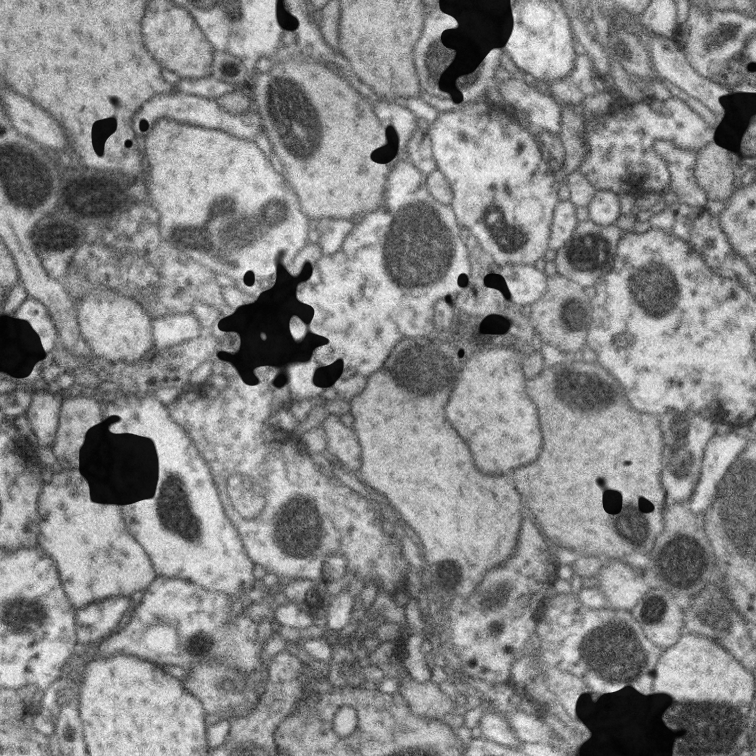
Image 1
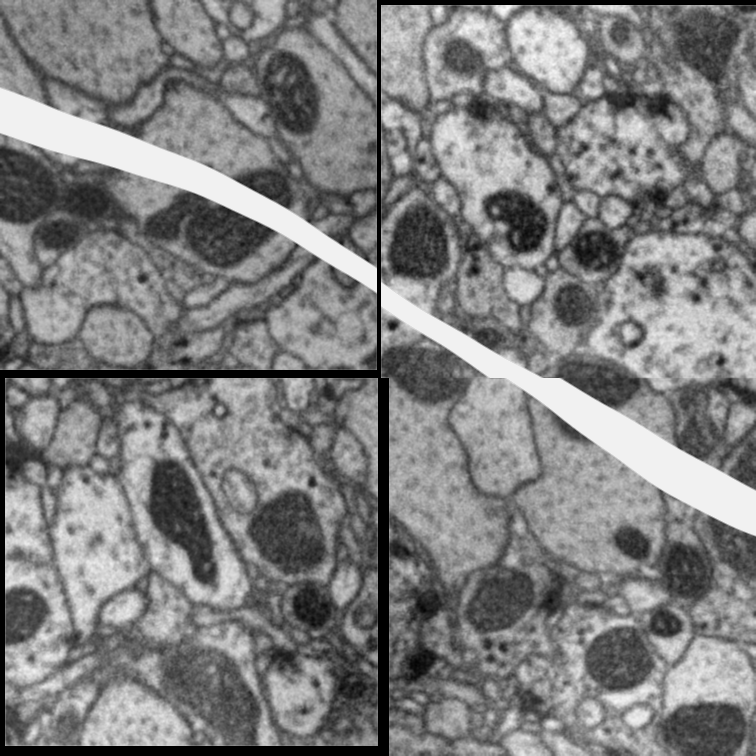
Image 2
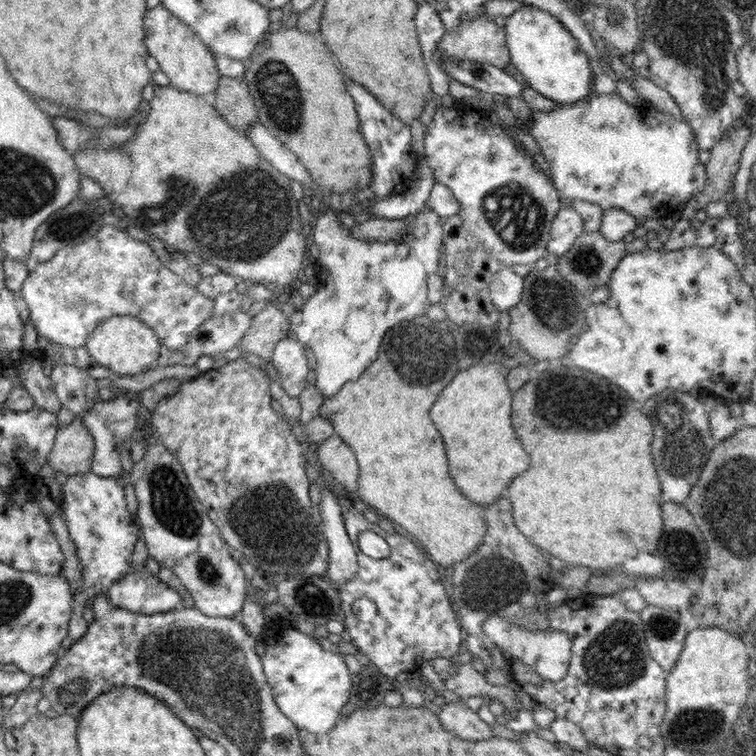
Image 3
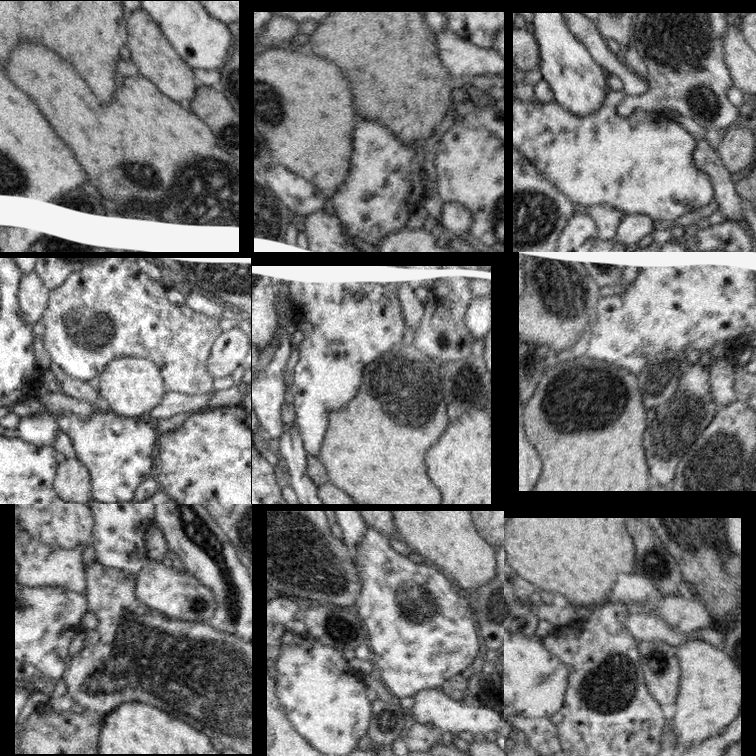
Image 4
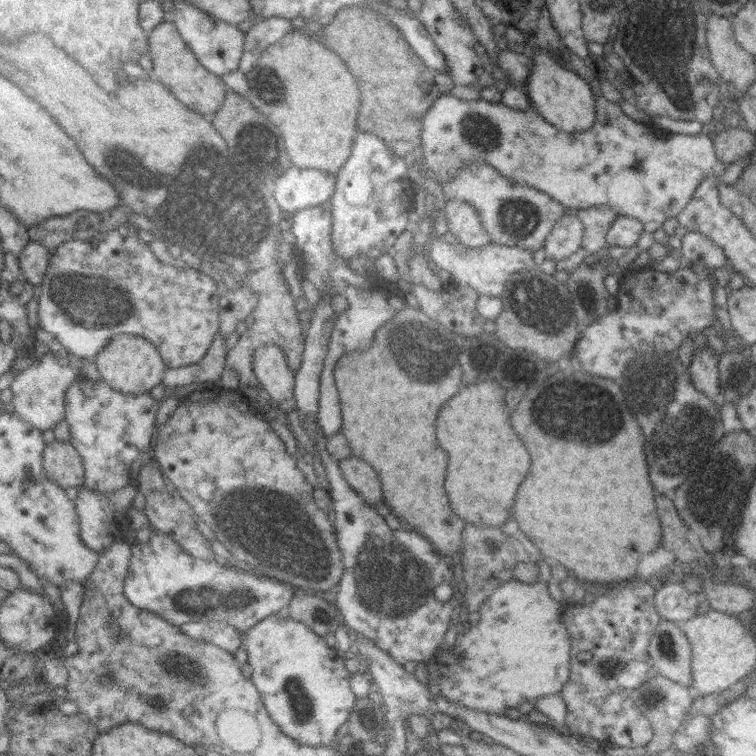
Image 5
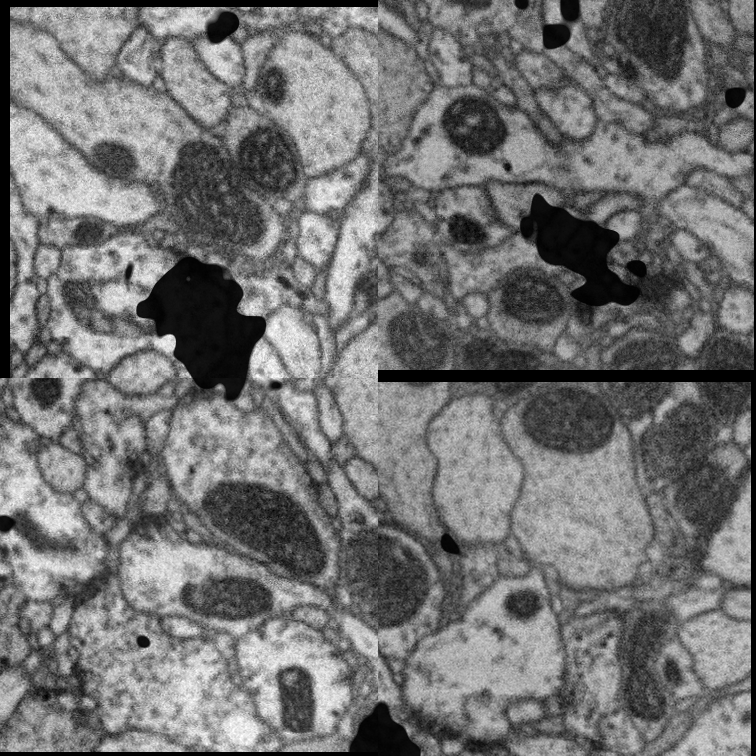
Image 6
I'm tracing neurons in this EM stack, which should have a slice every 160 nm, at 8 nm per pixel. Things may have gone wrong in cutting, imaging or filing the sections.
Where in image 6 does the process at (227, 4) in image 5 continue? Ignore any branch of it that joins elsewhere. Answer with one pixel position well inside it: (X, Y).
(167, 19)

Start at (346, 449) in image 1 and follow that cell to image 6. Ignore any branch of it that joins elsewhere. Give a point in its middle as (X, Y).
(366, 479)

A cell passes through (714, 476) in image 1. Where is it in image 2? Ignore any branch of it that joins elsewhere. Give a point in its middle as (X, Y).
(743, 417)

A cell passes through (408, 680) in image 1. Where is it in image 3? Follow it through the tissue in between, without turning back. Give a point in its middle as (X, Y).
(460, 720)

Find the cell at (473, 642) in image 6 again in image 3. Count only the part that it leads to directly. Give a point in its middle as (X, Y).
(548, 653)

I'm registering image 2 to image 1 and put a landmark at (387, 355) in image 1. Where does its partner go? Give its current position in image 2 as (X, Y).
(385, 369)

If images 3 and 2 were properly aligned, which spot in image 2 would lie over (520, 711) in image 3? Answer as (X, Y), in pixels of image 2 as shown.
(523, 719)

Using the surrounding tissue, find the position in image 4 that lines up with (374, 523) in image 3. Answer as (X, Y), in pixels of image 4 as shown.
(404, 557)

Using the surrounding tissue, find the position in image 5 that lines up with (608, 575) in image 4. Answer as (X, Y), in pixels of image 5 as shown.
(628, 551)

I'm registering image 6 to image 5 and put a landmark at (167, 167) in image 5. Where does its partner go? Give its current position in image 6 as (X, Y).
(176, 174)

